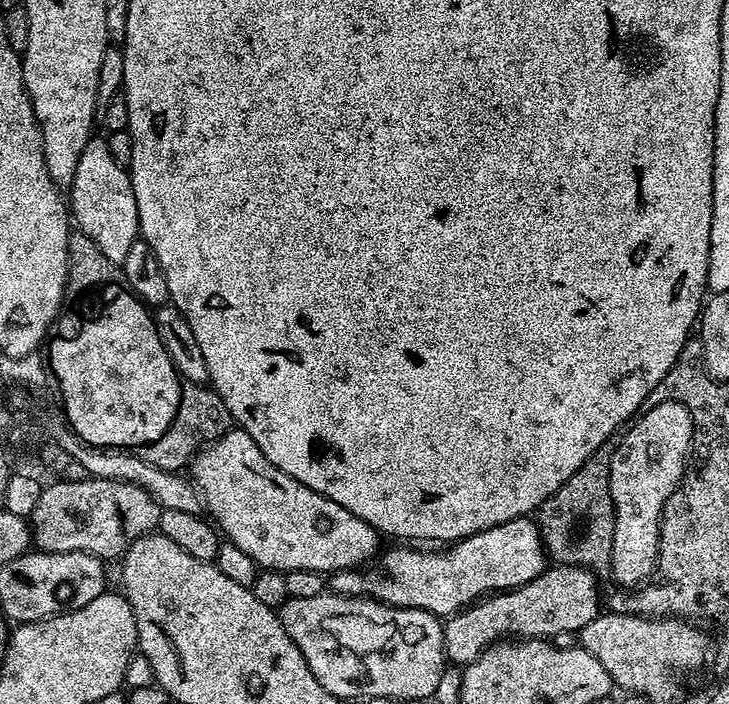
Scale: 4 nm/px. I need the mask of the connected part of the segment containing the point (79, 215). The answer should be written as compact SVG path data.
M93 138L86 142L82 158L78 158L78 170L74 170L70 191L70 216L75 227L86 234L86 238L90 238L90 242L110 258L110 262L123 266L130 246L134 246L140 236L138 202L134 202L129 169L114 162L107 139Z

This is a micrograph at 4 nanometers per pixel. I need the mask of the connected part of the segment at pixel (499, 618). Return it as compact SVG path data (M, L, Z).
M556 564L544 569L543 574L526 582L520 588L513 588L489 595L479 602L449 616L443 621L444 625L444 654L449 661L459 666L473 664L485 650L492 647L501 638L527 638L529 640L543 640L551 638L554 634L567 632L579 633L594 618L601 615L600 588L595 572L581 568L578 564Z

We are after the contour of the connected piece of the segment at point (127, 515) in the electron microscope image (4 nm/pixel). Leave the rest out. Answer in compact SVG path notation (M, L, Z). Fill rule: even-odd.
M89 478L78 482L57 479L56 484L41 487L38 506L30 517L32 544L41 552L66 552L68 544L68 512L80 528L85 528L100 544L123 550L140 536L160 527L161 506L142 486L121 480Z

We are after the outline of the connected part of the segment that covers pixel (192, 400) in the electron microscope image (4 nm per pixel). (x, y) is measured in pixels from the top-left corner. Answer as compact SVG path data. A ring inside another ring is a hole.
M185 383L180 390L178 410L166 432L157 440L137 447L135 453L142 458L142 462L150 462L150 466L158 466L167 472L180 472L189 467L192 457L201 448L224 435L233 424L233 418L226 410L226 402L222 402L213 388L208 384Z

